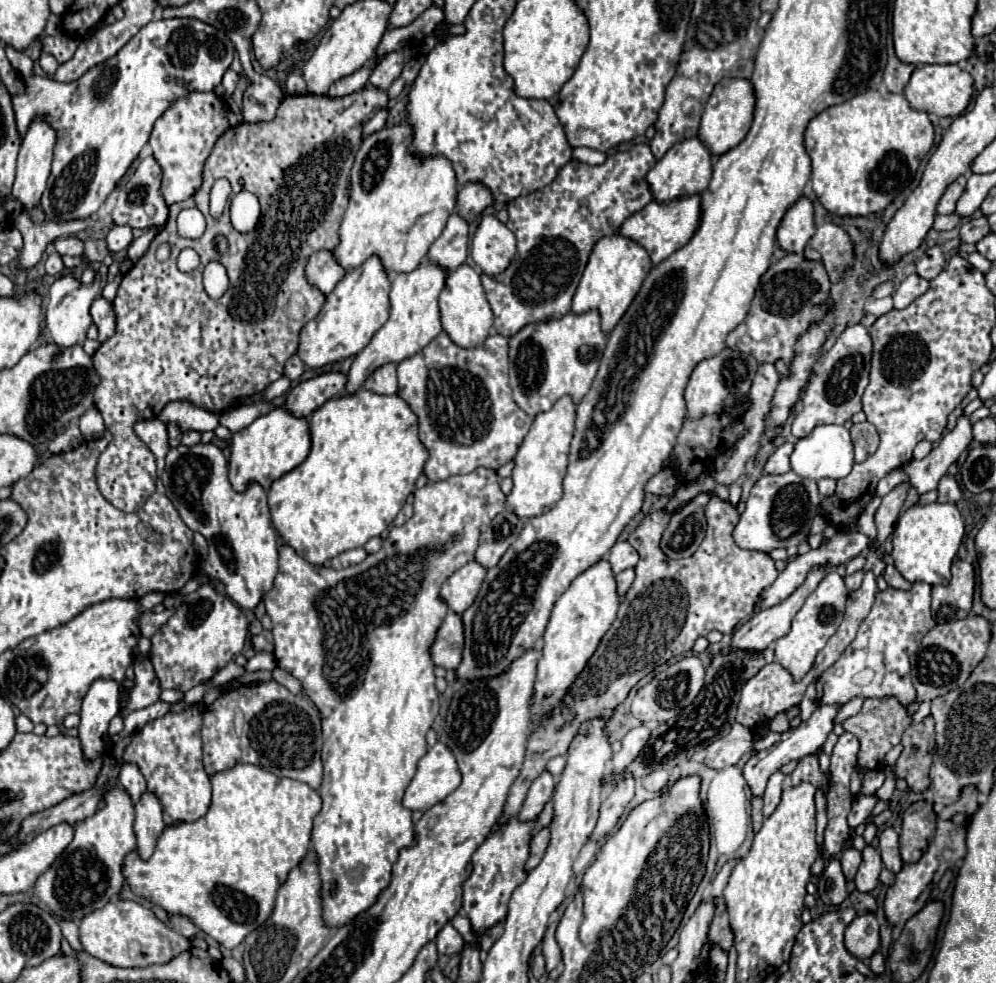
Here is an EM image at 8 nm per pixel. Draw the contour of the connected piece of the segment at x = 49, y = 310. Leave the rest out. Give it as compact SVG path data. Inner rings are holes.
M63 274L51 284L47 306L45 306L45 326L59 346L73 346L73 344L85 342L87 330L93 322L89 308L91 308L91 302L97 298L99 290L101 290L101 286L83 284L73 274Z

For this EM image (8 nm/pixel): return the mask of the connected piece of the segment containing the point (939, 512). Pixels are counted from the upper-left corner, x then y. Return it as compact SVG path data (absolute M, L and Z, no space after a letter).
M927 504L927 506L911 506L899 518L893 532L893 560L895 568L901 572L905 580L925 582L929 586L949 584L951 564L961 546L965 528L963 518L955 504Z

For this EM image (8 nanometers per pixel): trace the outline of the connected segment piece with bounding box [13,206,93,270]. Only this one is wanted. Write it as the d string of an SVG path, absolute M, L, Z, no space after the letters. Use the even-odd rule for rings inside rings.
M15 206L13 220L15 220L15 226L19 228L19 232L23 234L23 240L25 240L25 248L19 256L19 266L25 270L33 268L41 260L41 254L49 242L53 242L59 236L77 234L93 224L89 218L87 220L69 220L65 224L57 224L57 222L35 224L27 214L21 214L21 212L23 212L23 208Z

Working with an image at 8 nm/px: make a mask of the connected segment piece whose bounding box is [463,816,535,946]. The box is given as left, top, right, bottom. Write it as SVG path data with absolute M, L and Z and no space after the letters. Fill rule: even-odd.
M517 816L509 818L509 822L497 824L493 832L481 842L481 846L473 854L473 872L463 882L463 910L467 918L471 920L471 928L477 938L477 946L485 930L505 920L507 914L507 902L511 898L511 892L527 878L525 862L529 858L529 846L531 846L531 832L535 828L533 822L521 822Z

